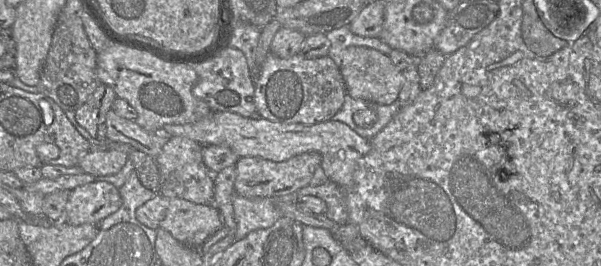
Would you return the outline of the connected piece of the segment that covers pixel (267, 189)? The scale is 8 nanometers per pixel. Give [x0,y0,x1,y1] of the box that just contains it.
[235,151,322,198]

